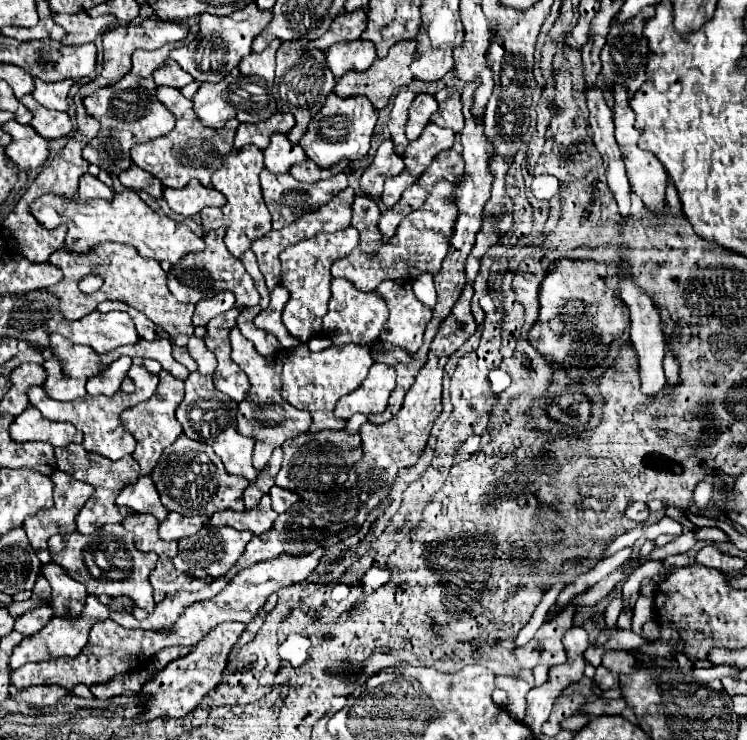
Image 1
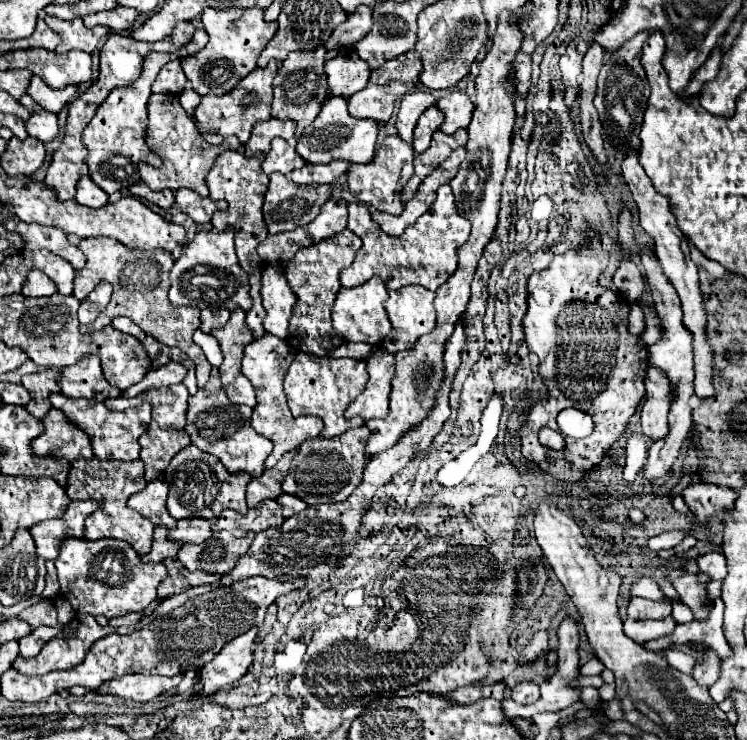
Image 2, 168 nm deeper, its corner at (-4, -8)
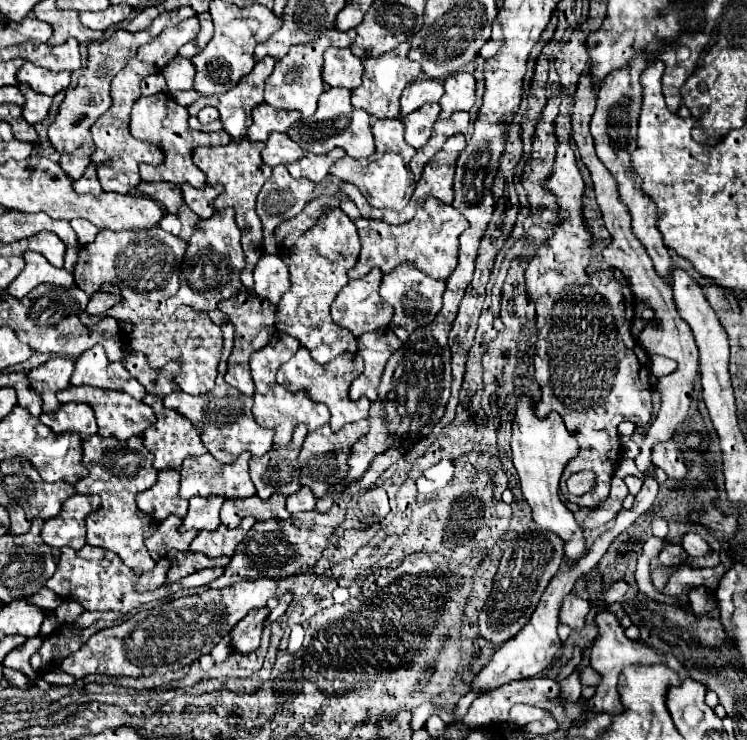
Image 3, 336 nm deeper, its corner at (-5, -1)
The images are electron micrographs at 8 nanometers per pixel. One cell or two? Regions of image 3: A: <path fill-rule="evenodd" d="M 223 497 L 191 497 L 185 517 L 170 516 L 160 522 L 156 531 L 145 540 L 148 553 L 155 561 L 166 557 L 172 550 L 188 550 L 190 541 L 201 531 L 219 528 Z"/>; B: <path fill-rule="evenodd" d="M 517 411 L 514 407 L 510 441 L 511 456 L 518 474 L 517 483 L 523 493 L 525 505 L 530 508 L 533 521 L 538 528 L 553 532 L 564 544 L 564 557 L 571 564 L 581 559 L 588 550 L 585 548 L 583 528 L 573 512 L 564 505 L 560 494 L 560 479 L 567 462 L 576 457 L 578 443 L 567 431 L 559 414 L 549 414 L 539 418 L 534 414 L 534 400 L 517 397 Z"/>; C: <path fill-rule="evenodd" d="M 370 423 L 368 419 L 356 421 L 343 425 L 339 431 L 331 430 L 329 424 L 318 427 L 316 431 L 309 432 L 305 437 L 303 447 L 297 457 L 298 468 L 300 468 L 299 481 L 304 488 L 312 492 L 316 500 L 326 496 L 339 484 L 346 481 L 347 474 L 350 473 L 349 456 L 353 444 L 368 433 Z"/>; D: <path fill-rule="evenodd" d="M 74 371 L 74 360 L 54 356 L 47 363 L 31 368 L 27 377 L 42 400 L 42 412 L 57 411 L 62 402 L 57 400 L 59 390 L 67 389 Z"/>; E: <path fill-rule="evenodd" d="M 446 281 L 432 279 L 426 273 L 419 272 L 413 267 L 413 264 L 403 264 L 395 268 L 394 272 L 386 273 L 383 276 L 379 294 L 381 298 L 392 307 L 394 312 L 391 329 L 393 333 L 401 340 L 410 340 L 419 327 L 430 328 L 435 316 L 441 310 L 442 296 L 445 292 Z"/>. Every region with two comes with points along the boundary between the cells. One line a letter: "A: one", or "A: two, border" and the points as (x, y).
A: two, border (182, 518), (179, 522), (179, 527), (183, 531), (194, 529), (197, 532)
B: one
C: one
D: one
E: one

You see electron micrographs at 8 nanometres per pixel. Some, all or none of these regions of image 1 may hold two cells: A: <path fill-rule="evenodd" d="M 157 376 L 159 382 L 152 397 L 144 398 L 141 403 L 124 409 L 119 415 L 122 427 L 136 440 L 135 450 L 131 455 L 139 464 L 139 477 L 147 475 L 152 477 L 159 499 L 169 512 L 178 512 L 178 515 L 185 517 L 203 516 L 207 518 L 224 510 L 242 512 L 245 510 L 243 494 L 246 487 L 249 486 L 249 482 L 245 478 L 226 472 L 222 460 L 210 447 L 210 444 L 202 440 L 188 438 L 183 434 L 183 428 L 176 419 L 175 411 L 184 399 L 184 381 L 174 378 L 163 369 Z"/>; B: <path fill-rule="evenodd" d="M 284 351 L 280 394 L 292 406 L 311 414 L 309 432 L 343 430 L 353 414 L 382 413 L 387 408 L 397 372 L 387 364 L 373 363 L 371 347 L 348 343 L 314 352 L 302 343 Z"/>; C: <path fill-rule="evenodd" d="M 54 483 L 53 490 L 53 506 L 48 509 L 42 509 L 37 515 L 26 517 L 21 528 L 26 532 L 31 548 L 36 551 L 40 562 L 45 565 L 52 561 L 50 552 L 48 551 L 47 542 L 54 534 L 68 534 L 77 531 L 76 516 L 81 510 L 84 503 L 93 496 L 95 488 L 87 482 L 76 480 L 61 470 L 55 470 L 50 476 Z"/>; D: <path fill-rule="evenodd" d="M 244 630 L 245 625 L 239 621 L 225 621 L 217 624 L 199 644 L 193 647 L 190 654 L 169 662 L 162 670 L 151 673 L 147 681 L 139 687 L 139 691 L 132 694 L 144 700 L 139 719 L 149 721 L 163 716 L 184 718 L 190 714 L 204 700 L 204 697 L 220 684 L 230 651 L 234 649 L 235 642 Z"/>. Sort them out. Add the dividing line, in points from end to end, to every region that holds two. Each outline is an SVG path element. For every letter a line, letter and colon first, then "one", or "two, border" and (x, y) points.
A: two, border (182, 434), (161, 452), (149, 475)
B: two, border (372, 362), (361, 383), (346, 393), (334, 405), (333, 414), (345, 420)
C: one
D: one

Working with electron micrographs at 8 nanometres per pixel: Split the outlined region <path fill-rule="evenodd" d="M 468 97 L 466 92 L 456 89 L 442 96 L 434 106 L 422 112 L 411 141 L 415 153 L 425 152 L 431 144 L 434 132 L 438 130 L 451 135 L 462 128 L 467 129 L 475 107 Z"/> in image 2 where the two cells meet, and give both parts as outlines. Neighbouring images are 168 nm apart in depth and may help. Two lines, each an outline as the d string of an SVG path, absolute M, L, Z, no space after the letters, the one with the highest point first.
M456 89L456 91L449 92L438 99L435 106L445 116L439 130L444 132L444 134L451 135L462 128L467 129L475 107L468 97L466 92Z
M435 105L422 112L413 133L413 141L411 141L415 153L420 154L429 148L431 138L444 122L444 117L443 112Z

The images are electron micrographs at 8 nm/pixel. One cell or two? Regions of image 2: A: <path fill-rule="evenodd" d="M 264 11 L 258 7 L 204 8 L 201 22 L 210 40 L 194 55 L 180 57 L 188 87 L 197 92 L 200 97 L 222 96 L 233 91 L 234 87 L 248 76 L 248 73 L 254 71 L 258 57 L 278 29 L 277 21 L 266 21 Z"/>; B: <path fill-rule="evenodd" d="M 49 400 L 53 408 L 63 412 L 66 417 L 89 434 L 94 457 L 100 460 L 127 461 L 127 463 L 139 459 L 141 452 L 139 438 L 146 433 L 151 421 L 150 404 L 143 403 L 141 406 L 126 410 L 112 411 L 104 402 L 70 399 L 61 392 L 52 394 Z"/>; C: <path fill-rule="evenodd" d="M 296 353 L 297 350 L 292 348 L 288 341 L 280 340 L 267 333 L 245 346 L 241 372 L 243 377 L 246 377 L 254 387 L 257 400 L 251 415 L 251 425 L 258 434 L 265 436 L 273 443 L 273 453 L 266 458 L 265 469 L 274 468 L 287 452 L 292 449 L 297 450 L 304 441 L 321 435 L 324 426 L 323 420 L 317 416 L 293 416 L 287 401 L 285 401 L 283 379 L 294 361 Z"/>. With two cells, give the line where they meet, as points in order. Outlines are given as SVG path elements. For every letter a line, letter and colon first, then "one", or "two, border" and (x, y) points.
A: one
B: one
C: one

